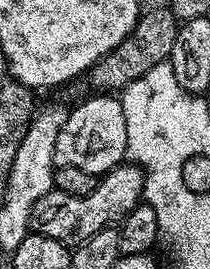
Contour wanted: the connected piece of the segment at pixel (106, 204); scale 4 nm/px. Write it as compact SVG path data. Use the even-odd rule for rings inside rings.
M125 161L100 176L95 189L91 189L91 193L86 195L72 195L56 189L48 191L43 197L39 197L39 201L33 206L29 222L32 230L43 237L51 237L55 241L66 245L86 243L91 237L95 237L95 233L99 233L99 229L107 229L120 224L121 220L126 219L131 213L131 209L135 209L138 203L142 202L144 193L145 172L140 167Z

